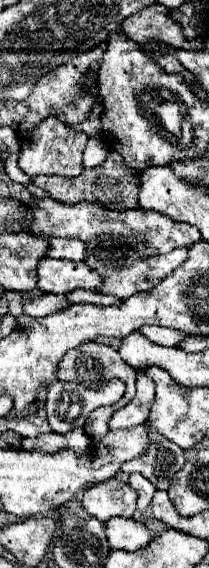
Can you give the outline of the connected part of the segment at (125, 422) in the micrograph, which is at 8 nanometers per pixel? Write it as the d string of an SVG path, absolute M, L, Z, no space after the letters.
M140 372L136 376L136 396L134 400L120 408L112 418L110 418L110 428L134 428L138 424L144 424L148 414L150 414L150 406L154 402L154 382L152 378L148 378L144 372Z

